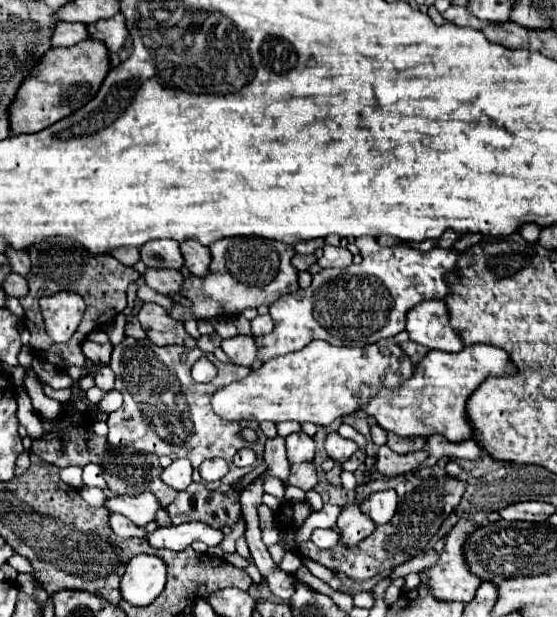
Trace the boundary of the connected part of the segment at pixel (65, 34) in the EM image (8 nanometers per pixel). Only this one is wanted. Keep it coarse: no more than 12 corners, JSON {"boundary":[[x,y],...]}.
{"boundary":[[58,22],[52,48],[88,40],[86,24]]}

